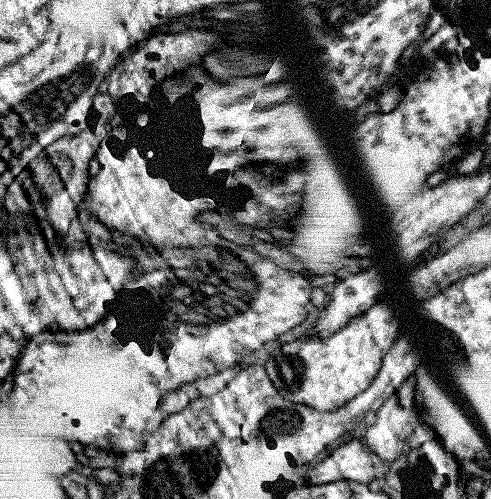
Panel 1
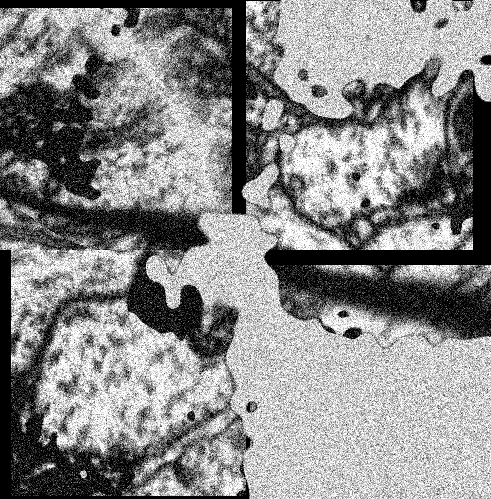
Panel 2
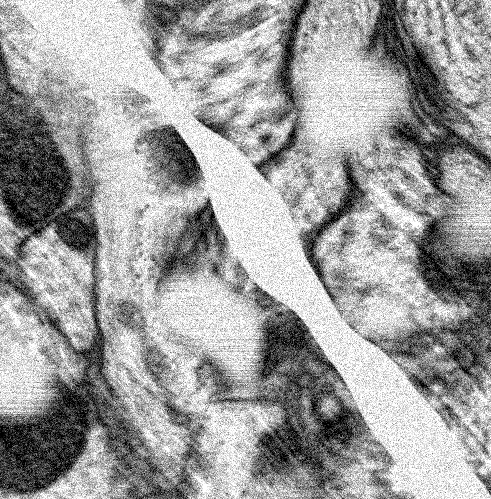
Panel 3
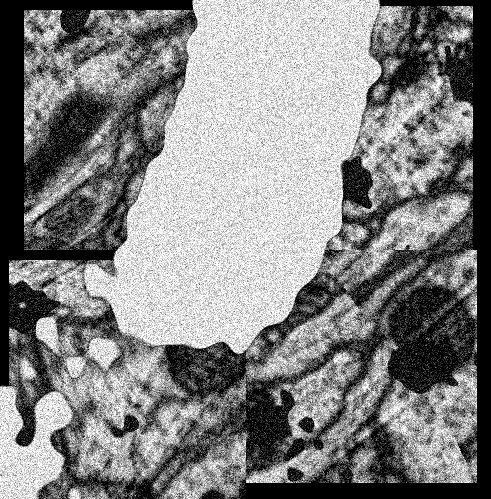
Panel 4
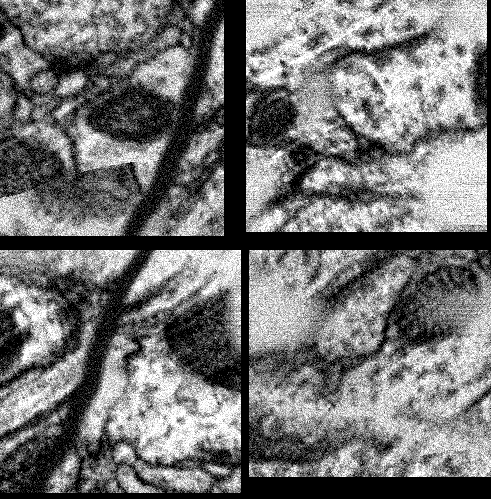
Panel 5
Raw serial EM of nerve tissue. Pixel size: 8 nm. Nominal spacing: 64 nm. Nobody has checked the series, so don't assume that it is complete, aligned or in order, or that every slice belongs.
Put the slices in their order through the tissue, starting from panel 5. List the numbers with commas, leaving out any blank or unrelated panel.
5, 3, 4, 1, 2

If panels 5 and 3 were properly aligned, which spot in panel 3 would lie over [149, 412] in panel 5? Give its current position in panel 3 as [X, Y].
[3, 329]

